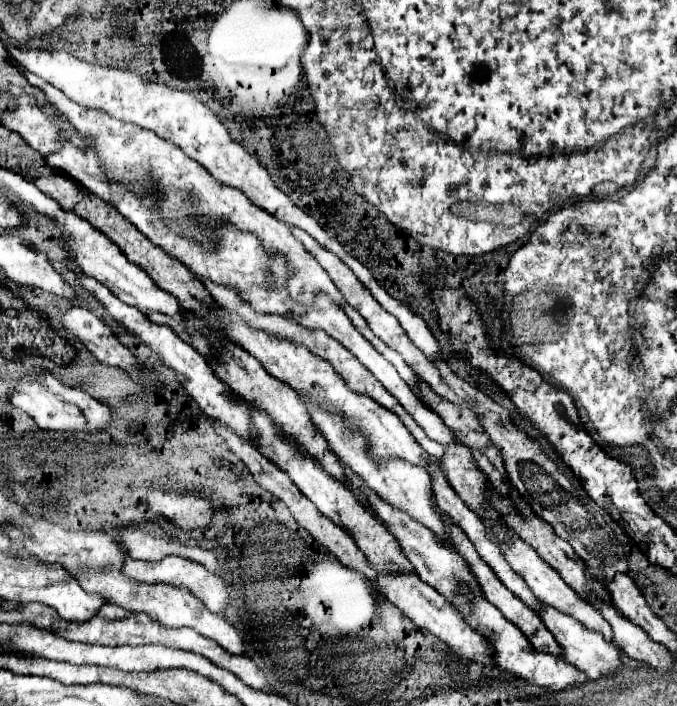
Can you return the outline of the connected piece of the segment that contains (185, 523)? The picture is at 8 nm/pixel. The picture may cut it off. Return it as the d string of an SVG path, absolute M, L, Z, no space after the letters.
M152 490L152 492L148 492L146 498L148 498L148 508L154 514L178 522L182 526L182 530L206 526L212 516L212 508L214 508L212 502L206 498L184 496L178 492Z

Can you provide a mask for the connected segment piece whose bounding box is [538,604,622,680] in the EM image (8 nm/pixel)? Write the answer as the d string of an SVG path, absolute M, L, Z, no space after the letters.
M540 604L538 616L546 624L546 628L554 634L556 642L560 644L562 658L568 660L568 664L574 664L578 670L582 670L588 678L594 680L604 674L610 674L622 664L620 650L612 642L604 640L600 632L592 632L590 628L584 628L584 624L580 624L578 620L572 620L572 616L564 616L562 612L556 612L556 608L550 608L548 604Z

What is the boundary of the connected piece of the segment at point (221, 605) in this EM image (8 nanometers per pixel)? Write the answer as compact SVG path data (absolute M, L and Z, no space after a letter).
M166 556L162 558L160 562L144 562L144 560L132 560L132 558L126 558L124 562L124 572L130 576L130 580L134 582L146 582L146 584L172 584L172 586L186 586L192 590L192 594L196 594L210 612L214 614L224 614L228 610L228 604L230 604L230 588L228 584L208 572L202 564L198 562L192 562L192 560L186 560L186 558L180 558L180 556Z

